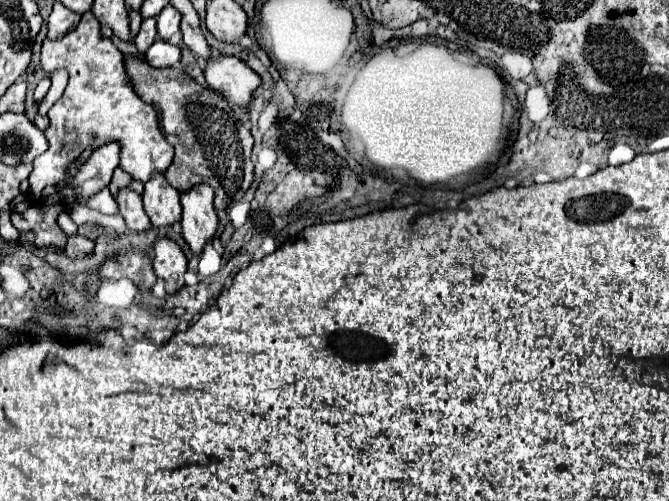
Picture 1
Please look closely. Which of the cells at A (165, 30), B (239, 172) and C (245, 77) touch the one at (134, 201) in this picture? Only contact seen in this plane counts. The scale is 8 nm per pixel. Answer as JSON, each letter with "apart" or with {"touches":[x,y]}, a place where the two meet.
{"A":"apart","B":"apart","C":"apart"}

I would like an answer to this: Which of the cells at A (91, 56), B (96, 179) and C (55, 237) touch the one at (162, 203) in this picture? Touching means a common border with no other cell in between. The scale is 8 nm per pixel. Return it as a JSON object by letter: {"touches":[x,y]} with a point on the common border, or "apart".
{"A":{"touches":[152,173]},"B":"apart","C":"apart"}

